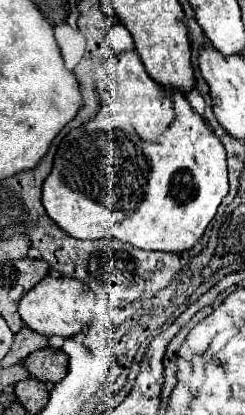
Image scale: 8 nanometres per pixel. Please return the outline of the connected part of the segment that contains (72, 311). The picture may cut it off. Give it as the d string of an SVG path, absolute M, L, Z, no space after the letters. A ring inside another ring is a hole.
M48 276L44 278L44 282L40 282L40 286L34 286L24 300L20 300L18 312L22 316L22 322L30 330L36 330L46 338L50 336L72 338L94 318L94 292L88 288L88 284L80 280Z

